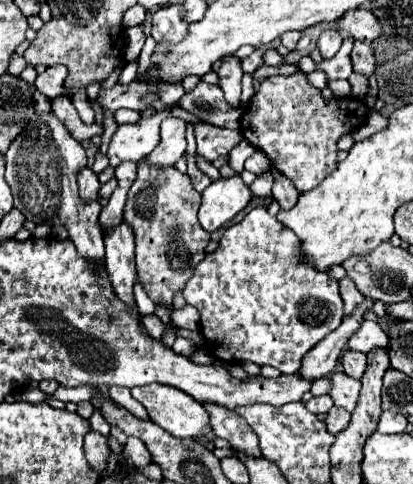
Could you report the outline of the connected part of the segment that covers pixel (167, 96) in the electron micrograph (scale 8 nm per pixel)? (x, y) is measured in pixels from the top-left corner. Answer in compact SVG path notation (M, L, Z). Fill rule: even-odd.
M161 85L161 91L159 91L161 95L161 99L159 101L163 101L163 103L173 103L173 101L179 101L181 97L183 97L183 87L181 85Z

